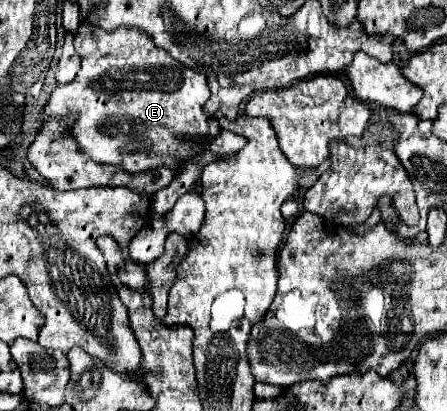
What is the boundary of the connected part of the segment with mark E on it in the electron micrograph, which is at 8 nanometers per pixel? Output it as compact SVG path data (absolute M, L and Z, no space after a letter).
M83 23L73 43L81 55L81 71L75 81L53 91L45 115L75 111L79 121L71 131L91 159L121 165L129 173L159 165L175 169L181 161L205 153L203 141L197 139L213 139L221 133L217 119L203 111L209 99L207 77L175 61L143 31L119 27L107 33Z

